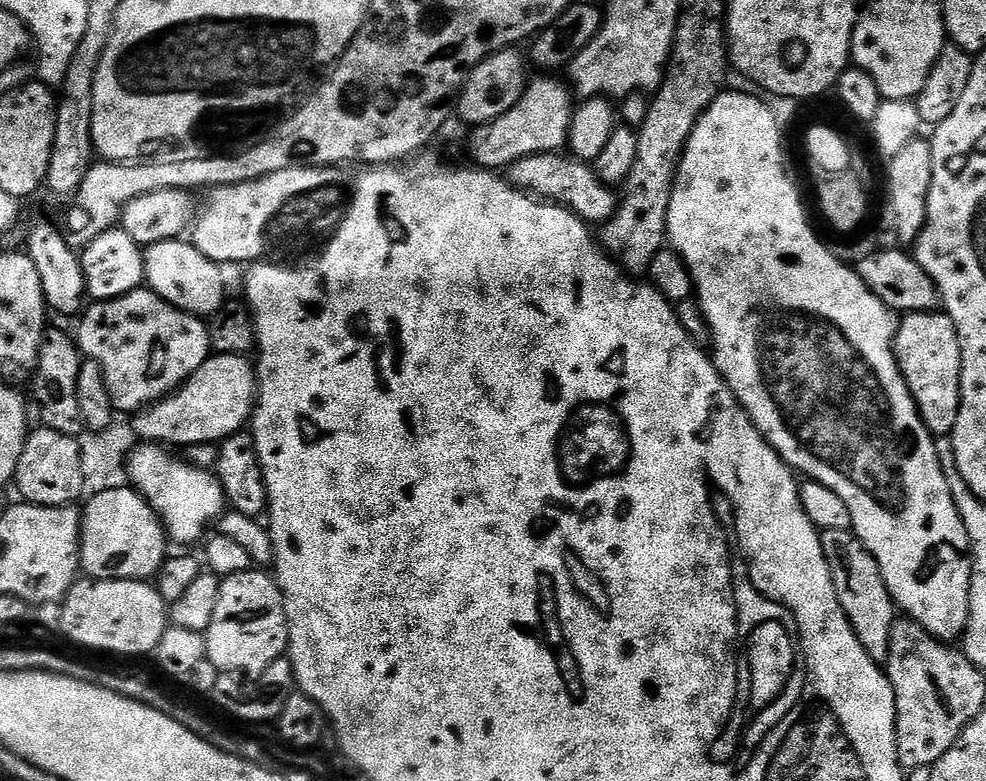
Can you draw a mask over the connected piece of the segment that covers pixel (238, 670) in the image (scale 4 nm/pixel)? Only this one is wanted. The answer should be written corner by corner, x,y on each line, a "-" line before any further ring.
249,570
242,574
225,576
220,581
218,590
218,606
214,606
214,618
210,618
210,626
206,633
208,645
207,660
224,674
243,674
249,678
261,674
281,659
288,650
288,619
284,613
284,595
280,593
280,585
264,570

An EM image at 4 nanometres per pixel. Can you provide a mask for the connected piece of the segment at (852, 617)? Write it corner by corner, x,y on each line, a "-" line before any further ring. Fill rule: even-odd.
826,529
820,532
822,550
826,554
826,562
830,566
830,578
834,582
834,590
838,594
838,602
866,654
877,662
888,659
890,646
890,630
898,619
898,609
892,601
890,590
882,578
882,570
878,562
866,550
864,543
856,537
856,533
846,529

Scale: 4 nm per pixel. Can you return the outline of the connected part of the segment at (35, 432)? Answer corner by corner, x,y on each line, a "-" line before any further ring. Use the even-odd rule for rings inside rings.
36,426
28,433
22,458
18,458
14,485
20,491
21,501
37,504
43,508
62,508
77,503
76,499
85,495
83,490
82,454
77,437
58,434

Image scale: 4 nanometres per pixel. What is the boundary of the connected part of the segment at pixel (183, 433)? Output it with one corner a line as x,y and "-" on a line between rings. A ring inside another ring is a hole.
212,354
175,392
135,413
131,421
137,437
161,446
216,444
241,431
251,421
258,399
258,381
248,356

